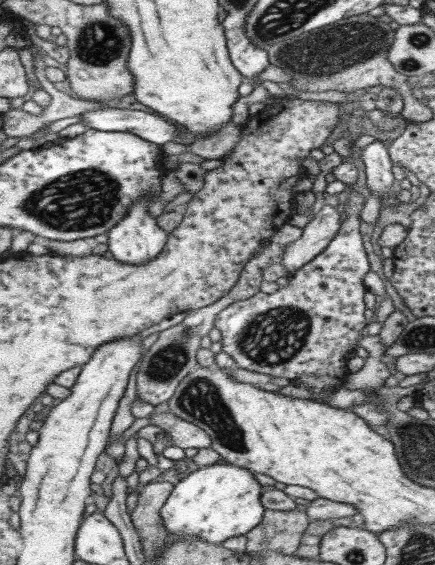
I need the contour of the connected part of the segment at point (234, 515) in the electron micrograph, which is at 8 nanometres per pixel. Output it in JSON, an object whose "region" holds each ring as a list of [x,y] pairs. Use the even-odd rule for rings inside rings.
{"region":[[[211,464],[184,474],[180,477],[180,482],[173,486],[160,511],[163,526],[167,530],[166,543],[173,544],[175,540],[197,536],[211,544],[222,544],[229,537],[246,534],[263,521],[266,509],[260,500],[261,487],[261,483],[257,481],[251,470],[235,464]]]}

